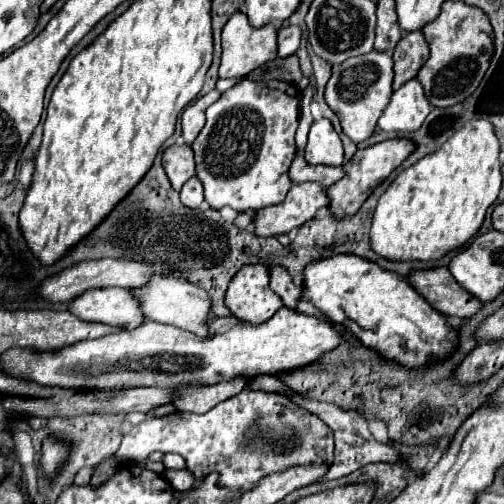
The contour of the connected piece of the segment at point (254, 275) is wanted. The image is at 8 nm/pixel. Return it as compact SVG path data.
M247 264L231 278L225 304L235 318L251 324L267 322L283 306L269 288L269 274L263 264Z

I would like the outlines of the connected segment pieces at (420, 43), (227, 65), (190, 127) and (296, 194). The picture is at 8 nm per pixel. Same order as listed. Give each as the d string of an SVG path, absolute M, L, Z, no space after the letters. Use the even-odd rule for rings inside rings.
M417 30L405 34L393 52L393 60L395 60L393 90L399 90L407 80L415 78L419 68L427 62L427 58L429 58L429 48L423 38L423 32Z
M235 12L223 28L223 54L219 66L219 78L245 78L255 68L277 58L277 28L273 24L263 28L251 28L243 12Z
M211 90L209 94L197 98L191 106L185 108L185 112L183 112L183 116L181 116L181 124L183 124L183 140L185 140L187 144L191 144L191 142L197 138L197 134L201 132L201 128L203 128L203 124L205 124L205 110L207 110L219 96L221 96L221 94L219 94L217 90Z
M317 182L293 184L281 204L261 208L253 218L253 232L257 236L279 236L299 228L315 216L319 208L327 208L329 198Z

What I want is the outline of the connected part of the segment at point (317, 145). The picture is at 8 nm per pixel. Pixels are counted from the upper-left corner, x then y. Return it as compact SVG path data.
M327 118L315 120L309 128L309 138L305 146L305 160L309 164L341 166L343 164L343 144L333 124Z

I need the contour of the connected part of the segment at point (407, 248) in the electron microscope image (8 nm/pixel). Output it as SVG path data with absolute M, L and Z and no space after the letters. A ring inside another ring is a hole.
M469 120L439 150L405 168L381 194L371 224L371 248L379 256L389 260L437 260L447 250L463 246L475 236L475 232L483 224L487 208L495 202L499 190L501 160L495 128L489 120Z

